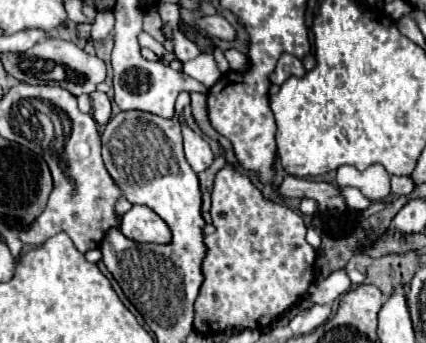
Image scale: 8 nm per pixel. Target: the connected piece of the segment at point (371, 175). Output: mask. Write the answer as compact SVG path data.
M341 165L337 169L337 185L357 187L371 201L381 201L391 193L389 173L383 165L369 165L365 171L355 169L353 165Z

